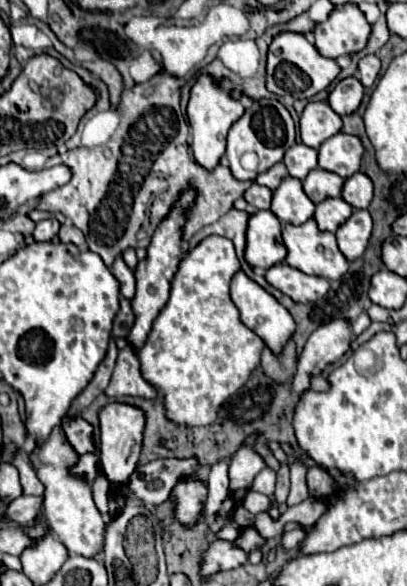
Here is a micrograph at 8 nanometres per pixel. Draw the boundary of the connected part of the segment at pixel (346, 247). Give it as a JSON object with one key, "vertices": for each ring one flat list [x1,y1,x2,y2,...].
{"vertices":[[354,210,352,216,348,218,348,222,344,222,340,226,340,230,336,230,340,252,348,260,356,260,366,250,368,240,370,240,370,232,372,232,370,212,368,210]]}

